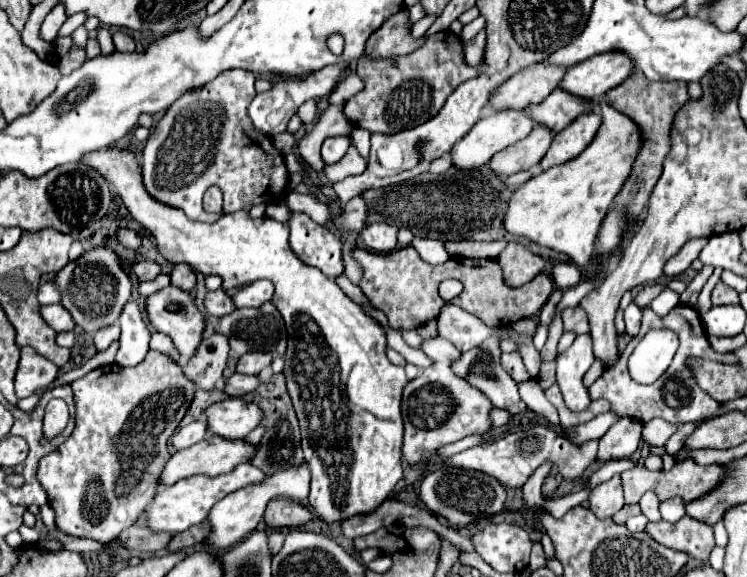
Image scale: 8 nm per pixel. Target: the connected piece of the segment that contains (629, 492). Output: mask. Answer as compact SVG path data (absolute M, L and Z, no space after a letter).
M690 457L676 461L670 471L650 471L646 467L636 467L622 473L624 497L626 497L626 503L638 503L646 491L654 491L660 501L680 495L686 503L690 503L692 499L700 499L700 495L708 495L708 491L714 491L720 485L720 479L724 479L724 471L726 471L726 465L718 465L718 463L698 465Z

